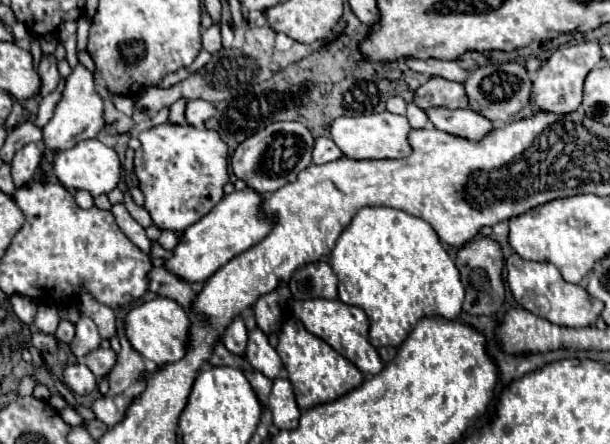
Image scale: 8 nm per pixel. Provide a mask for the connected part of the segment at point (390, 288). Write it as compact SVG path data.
M364 207L342 231L330 255L330 265L338 277L338 297L346 305L360 307L370 319L370 343L374 347L400 347L422 317L442 315L456 319L462 311L464 287L454 259L446 253L436 231L422 219L392 207Z

